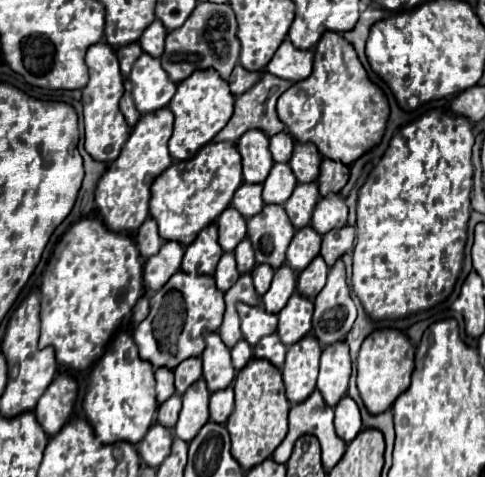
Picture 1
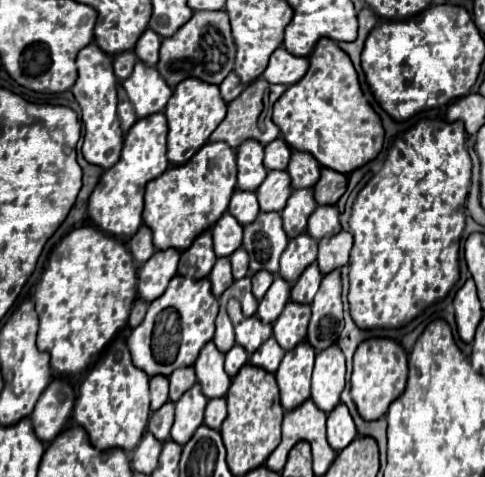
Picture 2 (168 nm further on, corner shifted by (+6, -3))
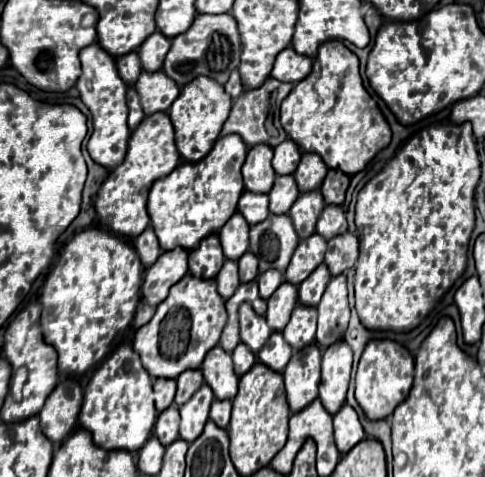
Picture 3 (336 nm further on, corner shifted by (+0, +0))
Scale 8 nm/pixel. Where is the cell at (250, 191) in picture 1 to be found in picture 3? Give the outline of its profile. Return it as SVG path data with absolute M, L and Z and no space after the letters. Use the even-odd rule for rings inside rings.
M244 191L240 201L238 201L238 211L244 215L248 225L256 225L256 223L264 221L270 215L270 211L268 211L268 195Z

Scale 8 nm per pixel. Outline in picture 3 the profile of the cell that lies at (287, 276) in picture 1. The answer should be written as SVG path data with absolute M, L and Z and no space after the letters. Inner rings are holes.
M284 281L282 287L278 287L278 291L274 291L274 295L268 299L266 321L270 323L270 329L282 331L288 325L296 305L298 305L298 287Z

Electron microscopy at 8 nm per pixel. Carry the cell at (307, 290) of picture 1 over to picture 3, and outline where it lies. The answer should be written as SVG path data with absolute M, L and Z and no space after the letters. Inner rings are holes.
M324 263L318 265L318 267L310 273L310 277L308 277L304 283L298 285L298 291L300 291L300 303L302 303L302 305L316 307L316 305L320 303L320 297L322 297L324 289L326 289L330 277L332 277L332 275L330 275L328 267L326 267Z

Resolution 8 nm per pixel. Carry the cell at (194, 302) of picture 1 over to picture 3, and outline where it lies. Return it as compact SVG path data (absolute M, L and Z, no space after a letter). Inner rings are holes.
M186 275L174 287L180 287L178 295L174 295L178 299L172 299L170 289L170 295L157 306L152 321L140 327L134 337L134 351L138 351L144 369L156 379L176 379L186 369L198 369L204 355L218 345L220 333L226 325L224 299L218 295L214 279Z

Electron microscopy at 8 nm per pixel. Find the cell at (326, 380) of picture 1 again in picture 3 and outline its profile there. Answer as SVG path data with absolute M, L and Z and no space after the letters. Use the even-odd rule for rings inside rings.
M338 341L324 351L318 398L330 415L334 415L346 401L351 370L352 350L346 341Z

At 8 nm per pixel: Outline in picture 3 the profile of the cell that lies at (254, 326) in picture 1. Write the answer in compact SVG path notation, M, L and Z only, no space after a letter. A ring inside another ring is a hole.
M242 303L240 307L240 339L250 347L250 351L258 353L260 347L270 337L272 329L268 327L266 319L256 315L250 303Z

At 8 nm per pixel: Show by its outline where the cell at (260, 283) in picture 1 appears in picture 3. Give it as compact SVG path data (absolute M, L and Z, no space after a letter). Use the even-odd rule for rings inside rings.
M270 269L266 273L260 273L258 277L258 285L260 285L260 297L268 299L280 285L284 283L284 275L276 269Z

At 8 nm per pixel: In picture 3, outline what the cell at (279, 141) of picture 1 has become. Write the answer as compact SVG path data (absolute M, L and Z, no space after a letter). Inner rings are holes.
M286 139L278 147L274 147L272 167L278 175L292 175L300 163L300 157L300 147L292 139Z

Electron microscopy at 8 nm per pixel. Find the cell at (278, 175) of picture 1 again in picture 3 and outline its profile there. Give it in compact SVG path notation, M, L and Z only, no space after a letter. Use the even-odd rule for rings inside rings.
M278 175L274 181L272 191L268 193L270 197L270 211L274 215L284 215L290 211L290 207L294 205L294 201L298 199L300 191L298 185L294 181L292 175Z

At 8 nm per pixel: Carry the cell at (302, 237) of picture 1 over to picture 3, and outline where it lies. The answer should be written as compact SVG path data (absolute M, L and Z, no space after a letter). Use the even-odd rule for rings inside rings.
M314 233L310 239L300 241L286 269L284 275L286 281L292 285L300 285L324 261L324 253L326 253L326 239L318 233Z

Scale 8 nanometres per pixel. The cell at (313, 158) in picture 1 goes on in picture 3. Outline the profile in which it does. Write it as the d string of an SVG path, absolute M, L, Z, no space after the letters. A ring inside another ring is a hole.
M304 153L302 159L300 159L300 165L298 165L296 173L294 173L294 179L298 183L300 193L320 189L326 173L328 173L328 167L322 163L320 155Z

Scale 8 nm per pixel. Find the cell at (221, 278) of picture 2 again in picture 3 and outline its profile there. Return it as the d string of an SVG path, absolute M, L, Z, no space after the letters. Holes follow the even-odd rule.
M226 261L224 267L222 267L222 271L216 277L216 283L218 283L218 293L224 299L230 299L234 295L236 287L240 285L240 279L238 279L238 263L236 261Z

